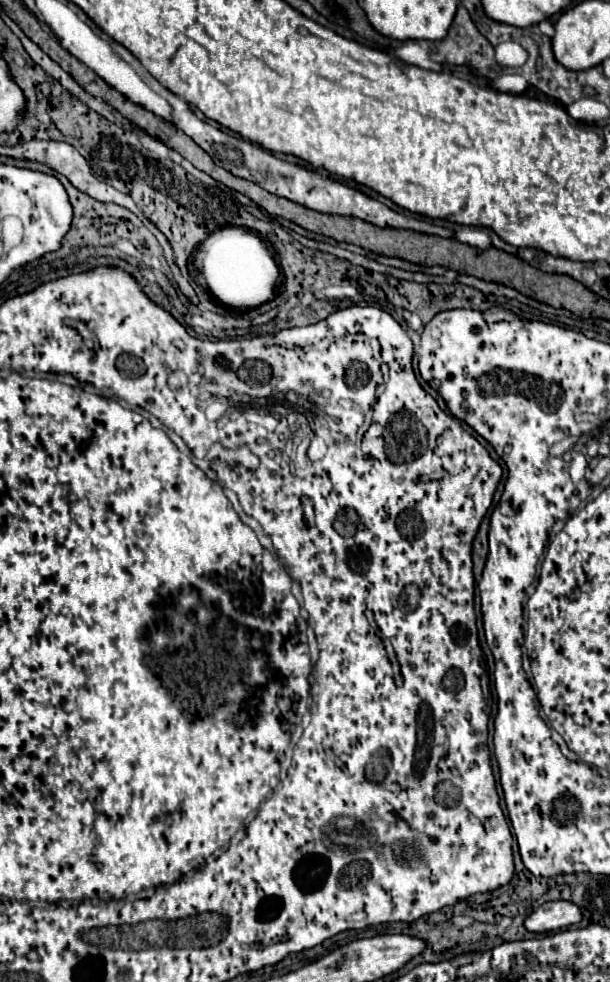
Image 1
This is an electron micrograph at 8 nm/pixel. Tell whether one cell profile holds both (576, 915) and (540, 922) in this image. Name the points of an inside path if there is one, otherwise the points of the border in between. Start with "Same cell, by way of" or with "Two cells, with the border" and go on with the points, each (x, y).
Same cell, by way of (548, 919)

